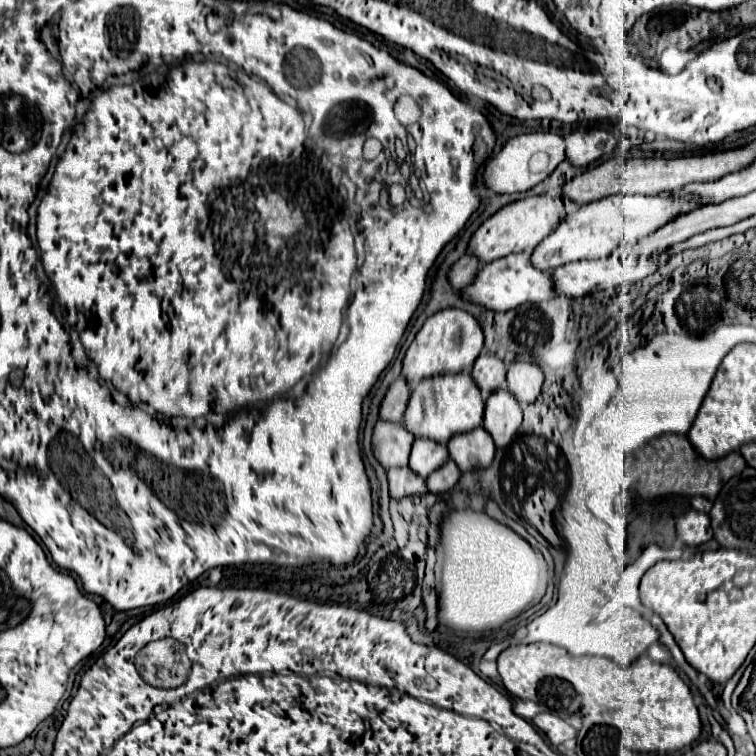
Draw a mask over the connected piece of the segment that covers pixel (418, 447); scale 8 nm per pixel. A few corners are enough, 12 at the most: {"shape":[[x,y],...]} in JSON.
{"shape":[[417,438],[409,468],[427,478],[447,460],[447,448]]}

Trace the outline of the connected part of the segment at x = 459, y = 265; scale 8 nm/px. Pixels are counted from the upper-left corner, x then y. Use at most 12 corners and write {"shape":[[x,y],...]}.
{"shape":[[461,256],[449,270],[447,280],[459,290],[475,276],[475,260]]}

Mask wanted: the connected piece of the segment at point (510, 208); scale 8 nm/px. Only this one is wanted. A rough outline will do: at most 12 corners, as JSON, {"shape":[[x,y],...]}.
{"shape":[[559,196],[507,204],[473,232],[487,264],[531,252],[563,216]]}

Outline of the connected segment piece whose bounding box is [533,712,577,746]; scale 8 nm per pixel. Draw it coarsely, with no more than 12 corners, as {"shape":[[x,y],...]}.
{"shape":[[537,714],[533,724],[545,732],[553,746],[575,738],[577,730],[565,720]]}

